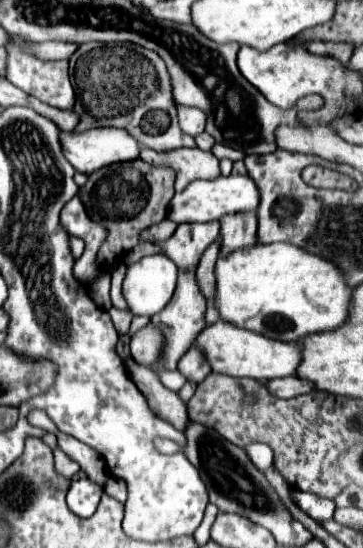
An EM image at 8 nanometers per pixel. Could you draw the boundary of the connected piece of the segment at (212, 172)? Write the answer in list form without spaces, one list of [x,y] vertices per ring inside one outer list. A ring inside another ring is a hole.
[[[198,147],[176,149],[170,153],[156,153],[152,149],[142,149],[142,159],[154,165],[168,165],[176,171],[176,192],[184,191],[194,179],[216,179],[220,177],[218,159]]]

